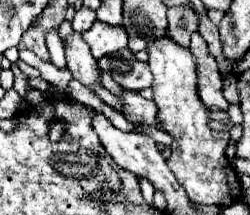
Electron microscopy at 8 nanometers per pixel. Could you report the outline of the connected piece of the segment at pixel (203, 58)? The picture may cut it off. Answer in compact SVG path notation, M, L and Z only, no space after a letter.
M198 32L192 34L190 50L198 60L198 92L200 92L200 100L208 108L216 106L218 110L228 110L228 102L222 96L222 78L220 78L220 72L218 72L218 64L214 60L214 56L210 54L206 40Z

